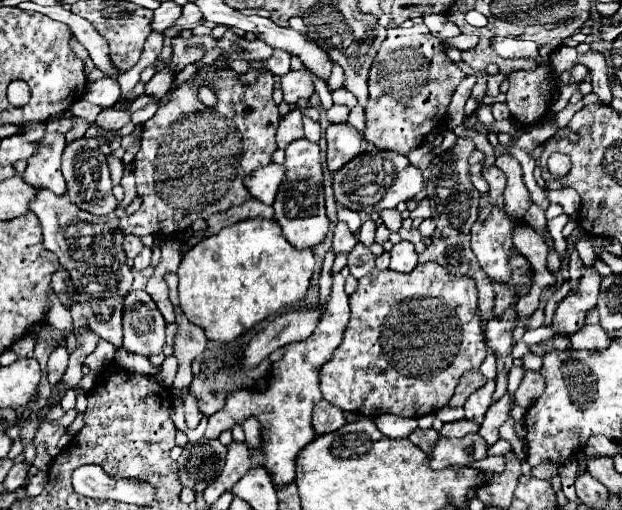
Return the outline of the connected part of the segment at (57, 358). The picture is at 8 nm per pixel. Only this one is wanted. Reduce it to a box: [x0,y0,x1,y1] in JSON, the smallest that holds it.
[47,346,67,386]

